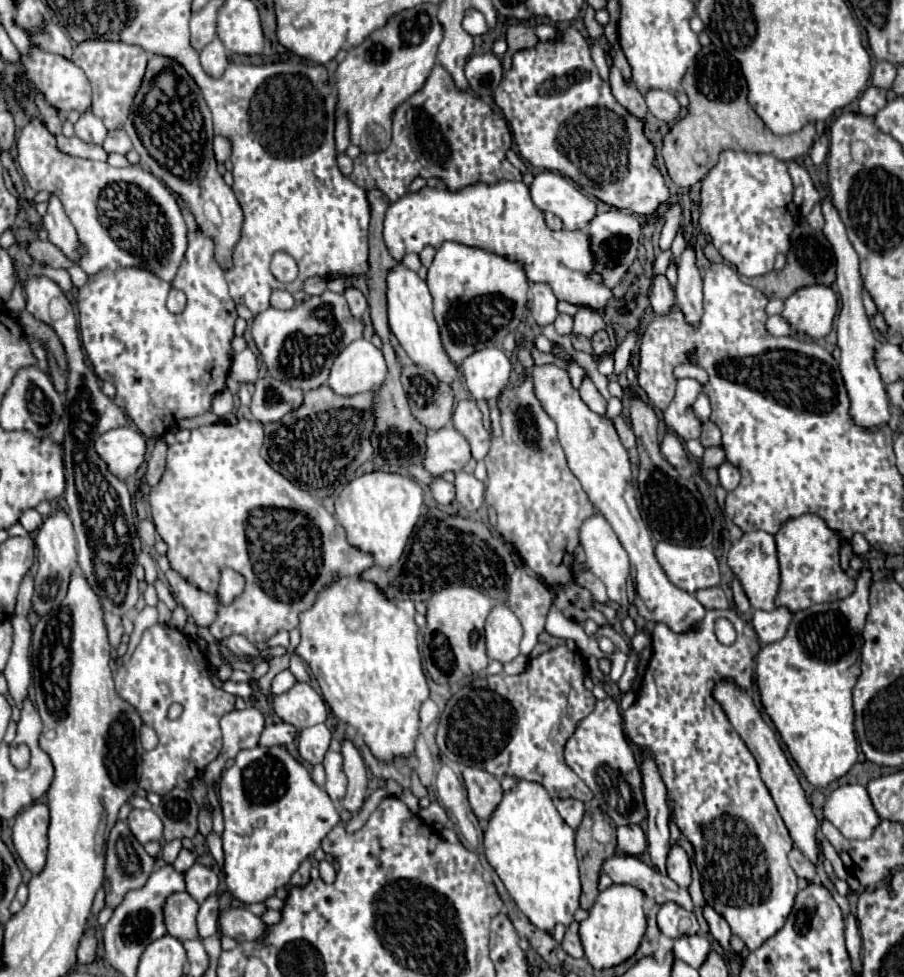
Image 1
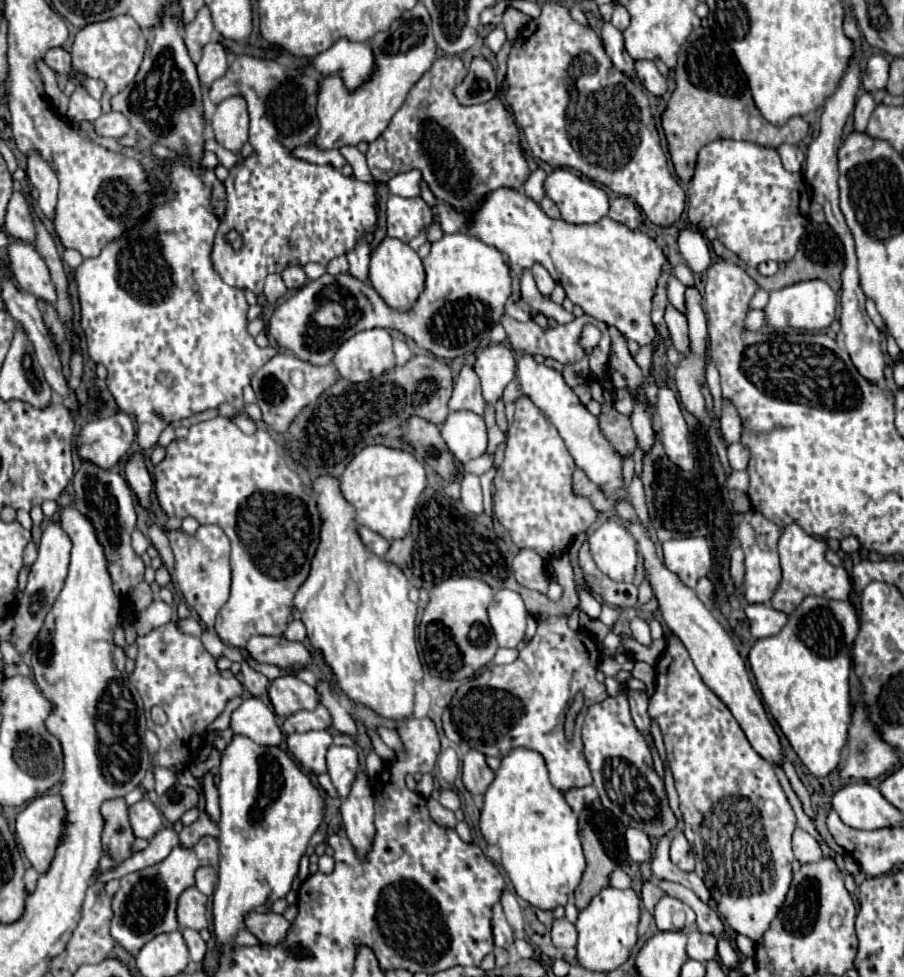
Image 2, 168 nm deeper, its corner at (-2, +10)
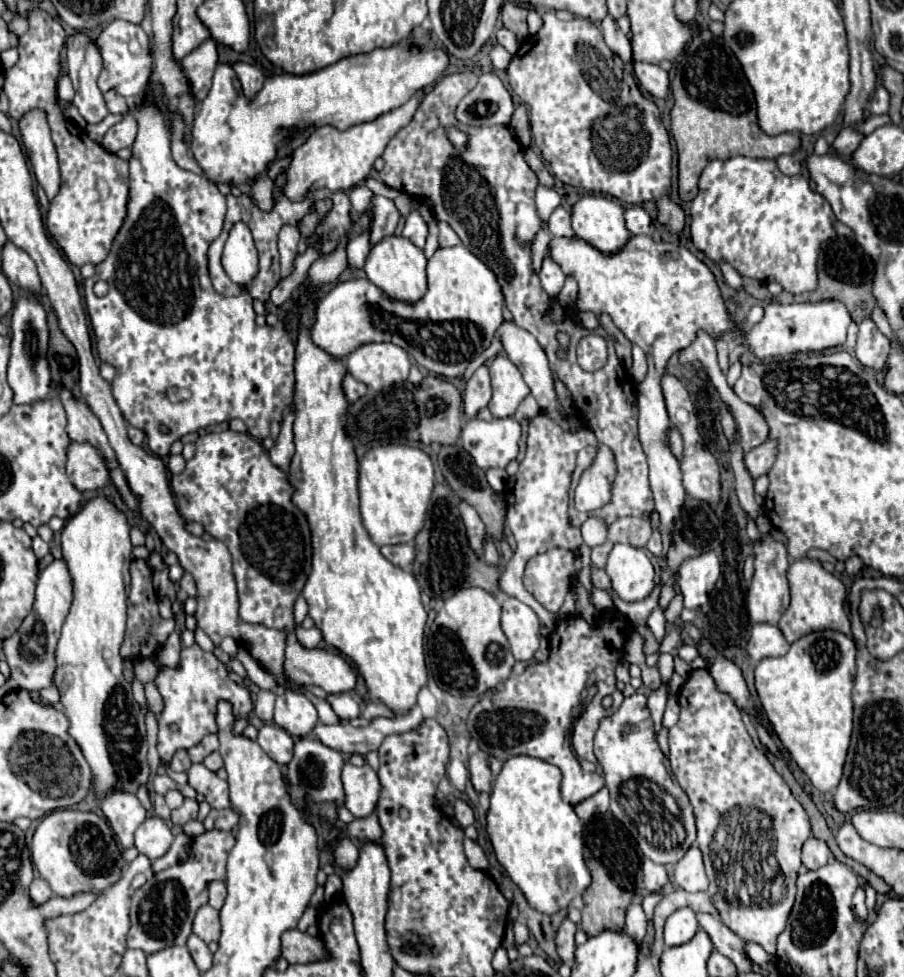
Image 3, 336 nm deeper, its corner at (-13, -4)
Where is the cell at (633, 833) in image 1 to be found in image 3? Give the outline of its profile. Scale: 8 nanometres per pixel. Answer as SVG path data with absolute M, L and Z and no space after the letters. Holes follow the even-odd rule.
M651 860L643 862L643 874L645 874L645 888L649 892L659 892L667 884L667 870L663 864L655 864Z

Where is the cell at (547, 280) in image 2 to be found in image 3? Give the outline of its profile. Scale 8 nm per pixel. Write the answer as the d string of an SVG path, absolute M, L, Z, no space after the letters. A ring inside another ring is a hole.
M545 254L545 260L543 260L543 268L539 272L539 278L541 278L541 286L543 290L551 296L551 298L557 298L557 294L561 292L563 288L563 282L565 282L565 274L561 272L561 268Z

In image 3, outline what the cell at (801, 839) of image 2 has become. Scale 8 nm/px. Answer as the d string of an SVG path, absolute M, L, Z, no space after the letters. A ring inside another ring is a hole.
M809 838L805 844L803 844L803 864L809 868L809 870L819 870L821 866L825 866L831 858L831 852L827 848L827 844L823 844L823 840L815 840L815 838Z

